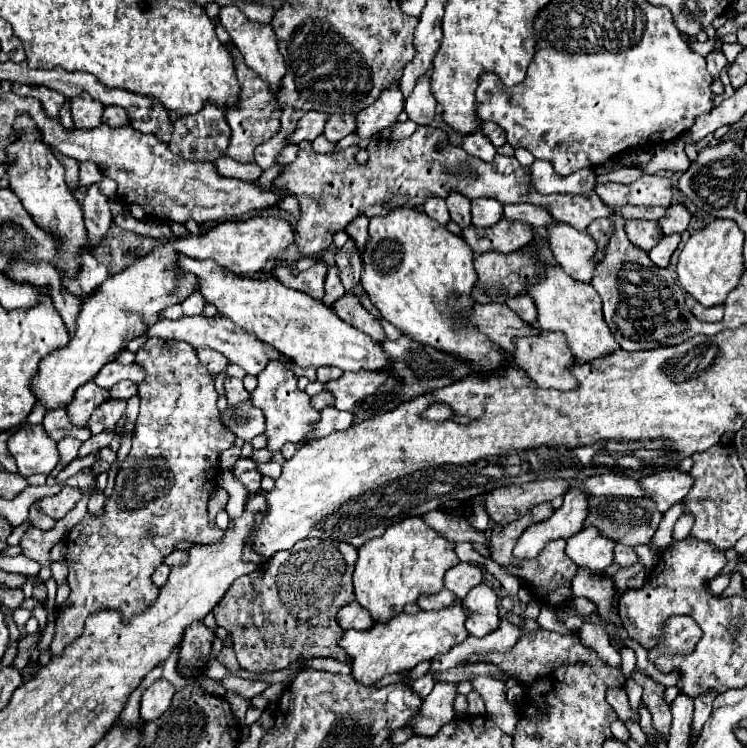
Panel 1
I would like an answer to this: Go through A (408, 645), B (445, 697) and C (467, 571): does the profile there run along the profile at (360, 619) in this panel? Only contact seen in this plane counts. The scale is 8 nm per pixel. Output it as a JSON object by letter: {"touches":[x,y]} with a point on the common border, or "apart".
{"A":{"touches":[358,629]},"B":"apart","C":"apart"}

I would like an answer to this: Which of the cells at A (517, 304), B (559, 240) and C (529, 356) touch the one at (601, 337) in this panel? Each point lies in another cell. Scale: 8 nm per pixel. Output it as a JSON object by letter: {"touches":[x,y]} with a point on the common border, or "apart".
{"A":{"touches":[535,307]},"B":{"touches":[571,275]},"C":{"touches":[562,334]}}

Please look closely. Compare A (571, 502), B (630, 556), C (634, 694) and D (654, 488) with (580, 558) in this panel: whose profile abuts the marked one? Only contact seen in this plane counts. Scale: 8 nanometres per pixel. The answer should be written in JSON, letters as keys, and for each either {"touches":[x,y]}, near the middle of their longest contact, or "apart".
{"A":{"touches":[574,533]},"B":{"touches":[613,552]},"C":"apart","D":"apart"}

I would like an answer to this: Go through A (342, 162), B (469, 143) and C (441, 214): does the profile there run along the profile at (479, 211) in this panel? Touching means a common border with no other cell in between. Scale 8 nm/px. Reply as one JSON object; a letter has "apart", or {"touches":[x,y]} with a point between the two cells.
{"A":{"touches":[490,198]},"B":"apart","C":"apart"}

